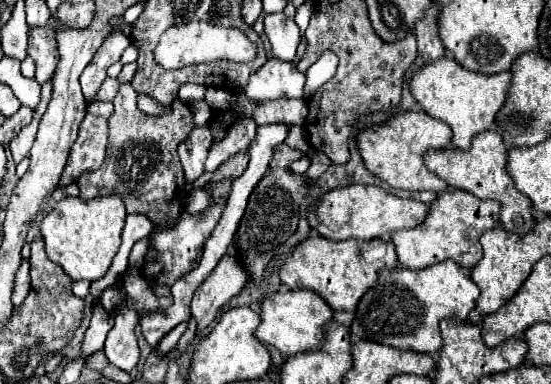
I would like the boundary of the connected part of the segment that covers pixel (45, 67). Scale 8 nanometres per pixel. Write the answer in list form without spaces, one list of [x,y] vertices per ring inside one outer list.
[[[51,21],[51,25],[47,25],[43,29],[31,29],[29,37],[31,37],[31,41],[29,41],[27,53],[35,59],[35,65],[37,65],[35,79],[39,85],[43,85],[43,83],[51,81],[55,67],[59,63],[53,21]]]

